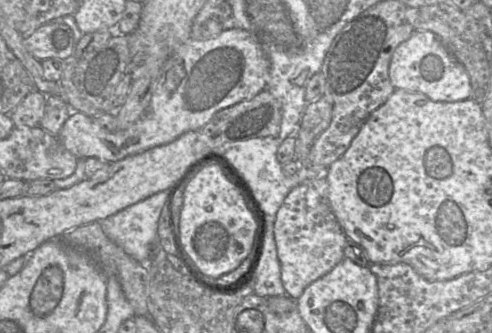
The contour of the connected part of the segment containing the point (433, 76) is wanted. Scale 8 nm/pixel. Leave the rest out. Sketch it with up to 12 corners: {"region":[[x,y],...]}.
{"region":[[414,31],[389,65],[395,89],[436,102],[472,96],[465,67]]}

